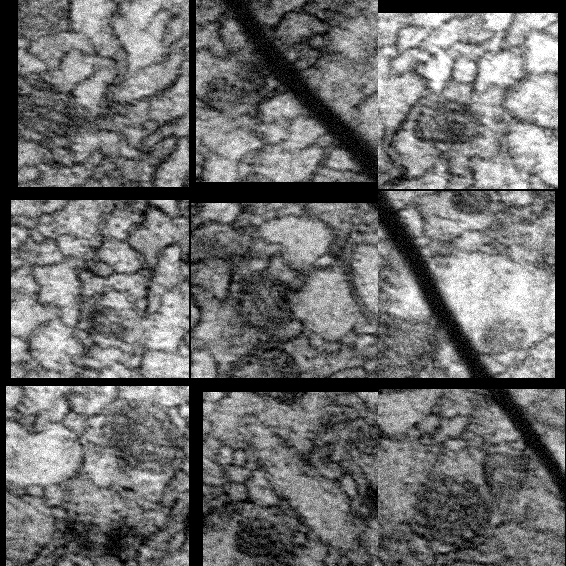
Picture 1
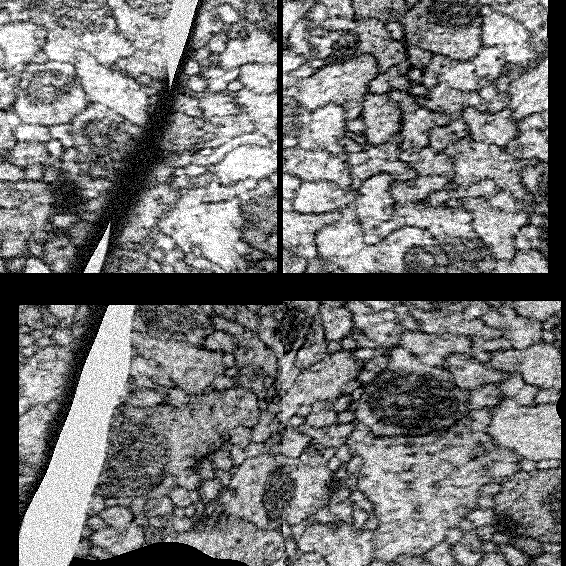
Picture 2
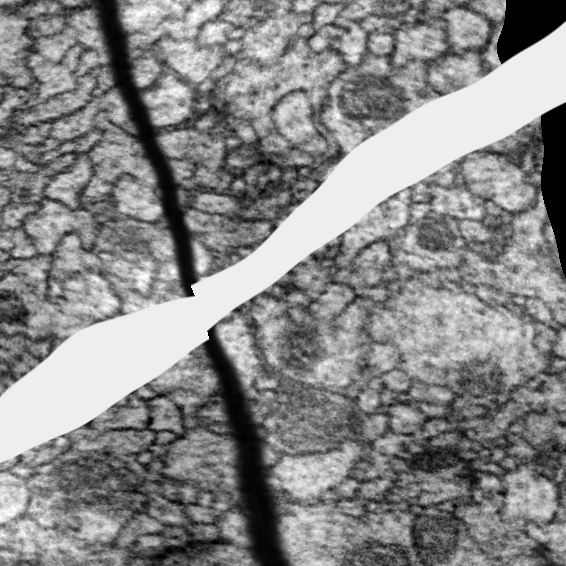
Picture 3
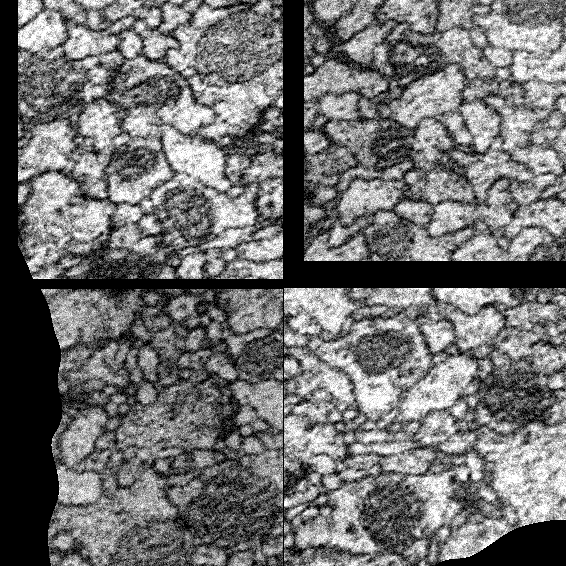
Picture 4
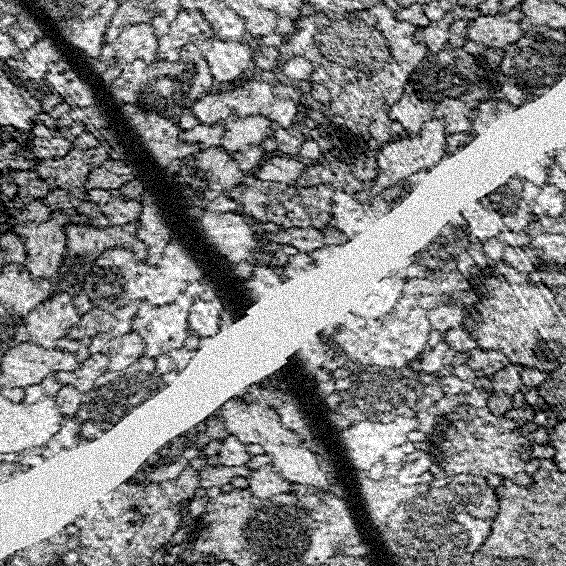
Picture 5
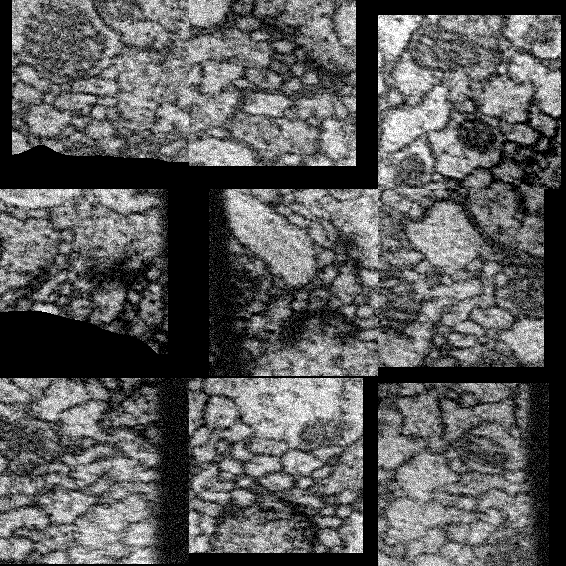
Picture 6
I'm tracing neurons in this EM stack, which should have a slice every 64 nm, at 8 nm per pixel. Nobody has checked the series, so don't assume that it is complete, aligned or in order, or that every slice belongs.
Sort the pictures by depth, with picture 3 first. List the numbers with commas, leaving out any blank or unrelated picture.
3, 1, 6, 5, 2, 4

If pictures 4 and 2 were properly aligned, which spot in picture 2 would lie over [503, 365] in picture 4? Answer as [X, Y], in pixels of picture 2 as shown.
[406, 366]

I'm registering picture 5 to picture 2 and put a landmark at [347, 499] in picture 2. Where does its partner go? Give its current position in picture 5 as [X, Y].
[184, 541]

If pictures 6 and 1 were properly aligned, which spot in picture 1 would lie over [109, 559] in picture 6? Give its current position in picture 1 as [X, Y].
[88, 248]

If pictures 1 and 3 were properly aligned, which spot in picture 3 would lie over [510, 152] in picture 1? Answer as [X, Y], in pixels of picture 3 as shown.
[465, 179]

